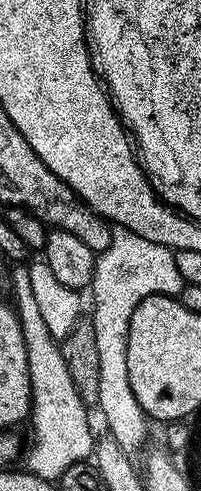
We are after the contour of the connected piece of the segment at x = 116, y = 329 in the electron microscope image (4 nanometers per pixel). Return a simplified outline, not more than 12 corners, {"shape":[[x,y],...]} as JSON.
{"shape":[[113,228],[90,320],[98,408],[122,452],[148,441],[126,371],[130,319],[185,285],[173,250]]}

